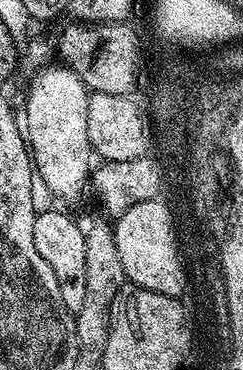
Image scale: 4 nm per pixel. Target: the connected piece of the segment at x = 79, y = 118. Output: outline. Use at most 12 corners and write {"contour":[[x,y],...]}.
{"contour":[[45,68],[26,97],[39,182],[78,201],[92,177],[85,83]]}

